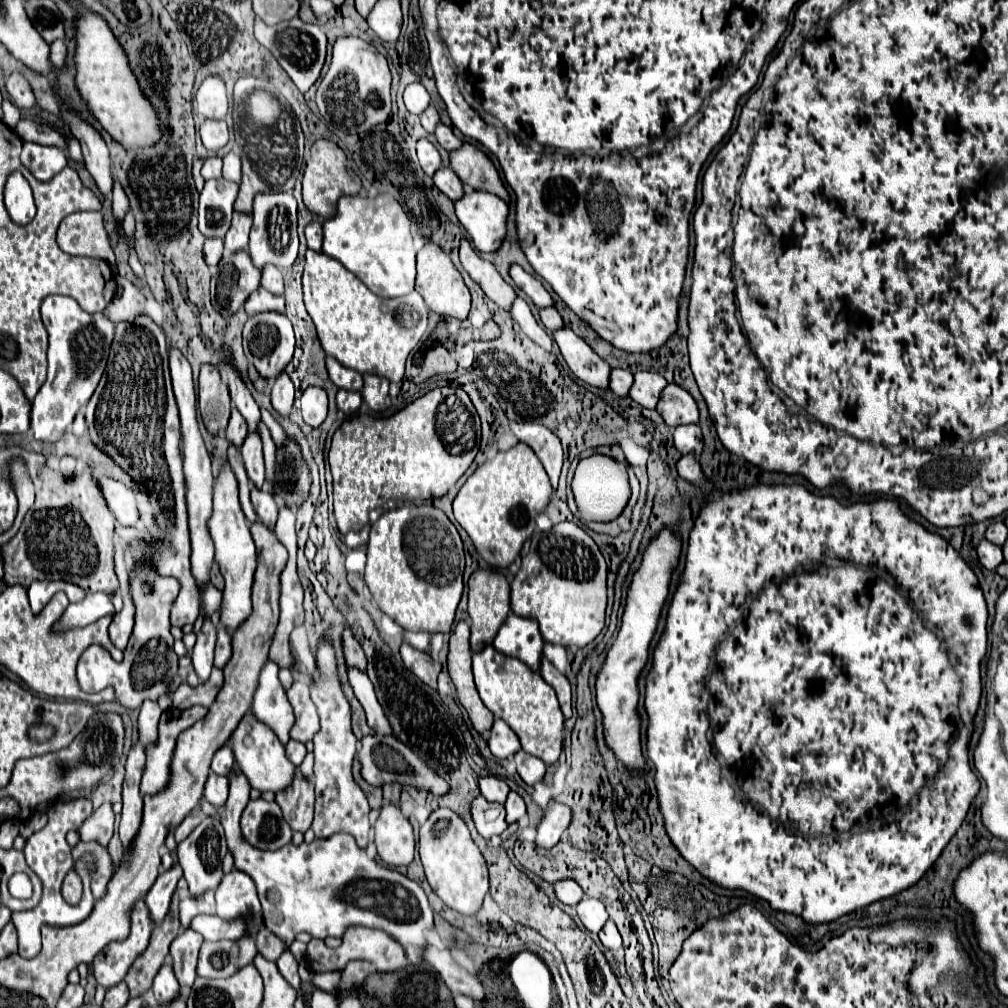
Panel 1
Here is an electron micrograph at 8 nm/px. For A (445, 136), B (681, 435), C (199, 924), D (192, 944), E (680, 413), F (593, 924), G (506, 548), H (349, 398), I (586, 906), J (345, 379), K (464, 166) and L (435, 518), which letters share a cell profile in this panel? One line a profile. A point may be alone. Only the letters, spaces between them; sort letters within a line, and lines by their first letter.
A
B
C
D
E
F I
G
H
J
K
L

